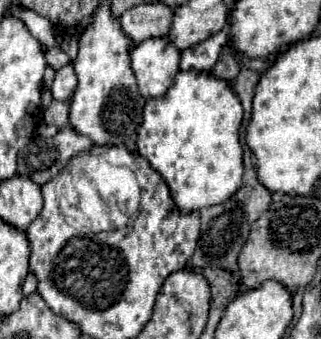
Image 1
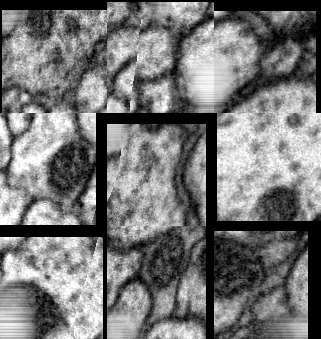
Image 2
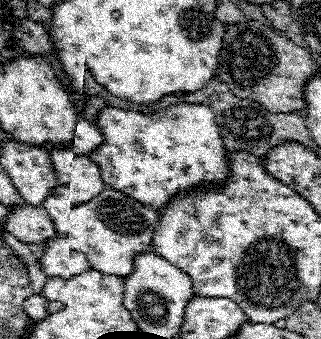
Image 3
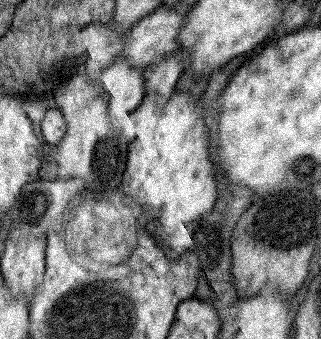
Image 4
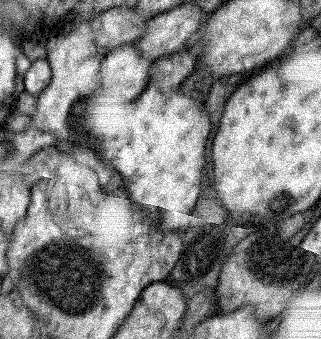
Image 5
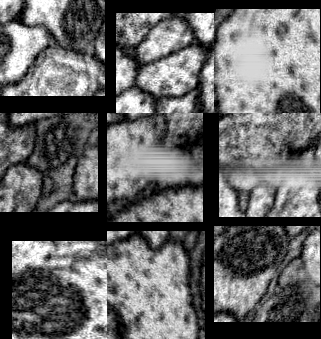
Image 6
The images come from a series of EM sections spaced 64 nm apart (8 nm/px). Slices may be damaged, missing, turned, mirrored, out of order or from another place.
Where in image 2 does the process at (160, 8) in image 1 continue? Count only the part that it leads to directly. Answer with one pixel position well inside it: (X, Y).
(93, 92)

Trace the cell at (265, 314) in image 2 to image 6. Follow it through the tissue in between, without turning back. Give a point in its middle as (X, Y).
(293, 273)

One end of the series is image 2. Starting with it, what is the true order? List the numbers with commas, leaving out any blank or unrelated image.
2, 3, 6, 4, 5, 1

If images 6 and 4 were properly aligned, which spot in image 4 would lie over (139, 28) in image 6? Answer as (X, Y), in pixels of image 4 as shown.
(106, 2)

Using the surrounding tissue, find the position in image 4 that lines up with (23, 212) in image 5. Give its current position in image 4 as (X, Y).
(42, 260)

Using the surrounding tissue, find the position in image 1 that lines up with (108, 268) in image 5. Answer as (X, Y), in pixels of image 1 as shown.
(125, 262)

